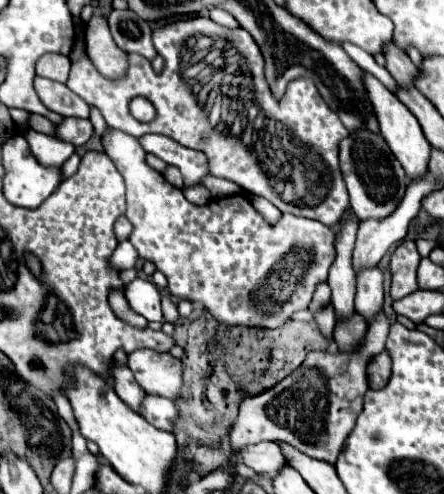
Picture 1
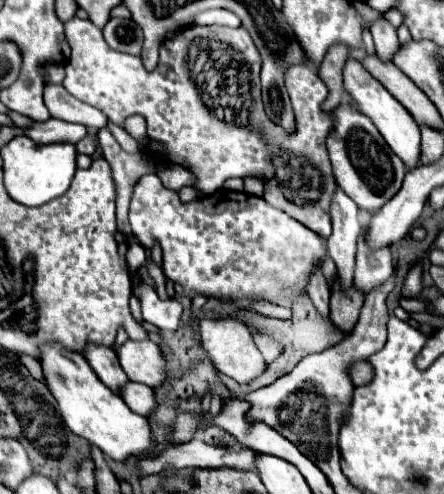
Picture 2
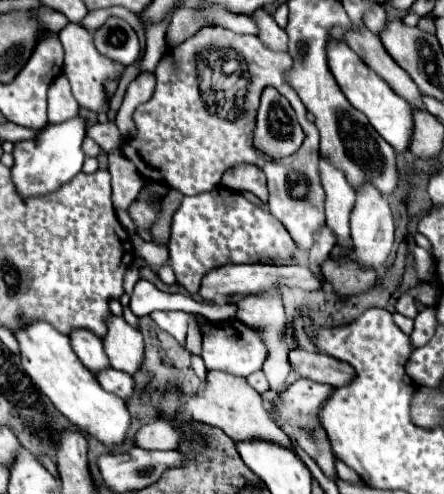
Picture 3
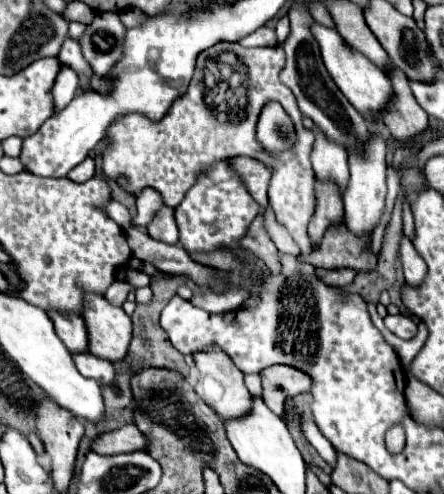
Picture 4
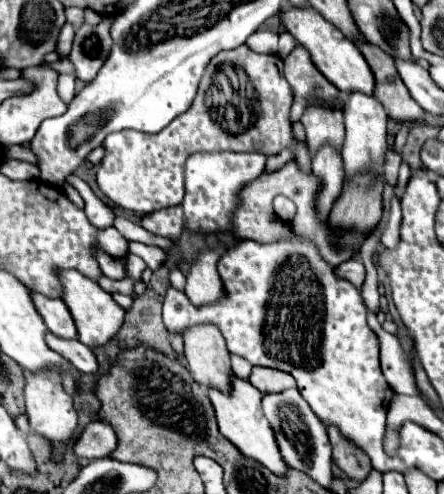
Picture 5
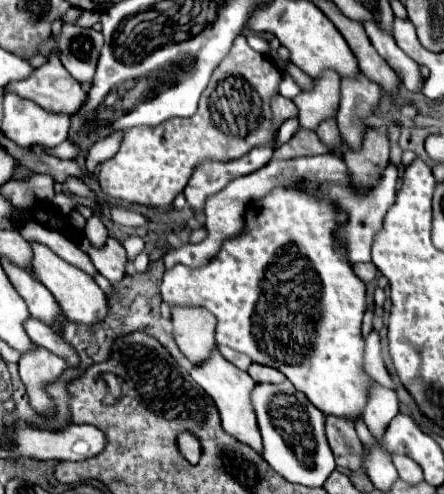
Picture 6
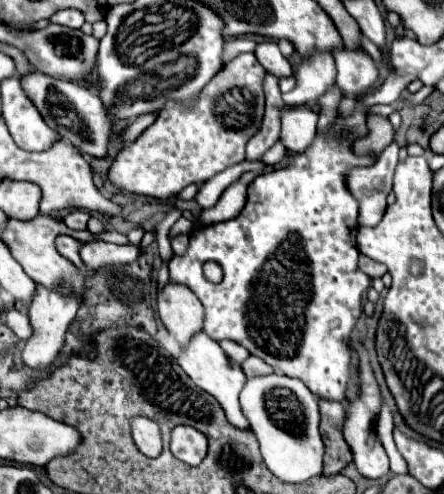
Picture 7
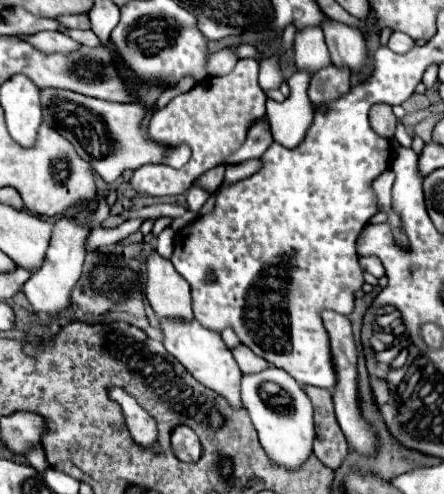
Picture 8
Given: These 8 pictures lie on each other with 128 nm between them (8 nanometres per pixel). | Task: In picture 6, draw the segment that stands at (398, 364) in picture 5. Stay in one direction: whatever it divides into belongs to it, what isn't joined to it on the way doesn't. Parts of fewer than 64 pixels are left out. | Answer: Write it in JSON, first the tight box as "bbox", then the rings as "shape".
{"bbox":[364,330,394,390],"shape":[[[372,330],[366,338],[366,356],[364,356],[364,368],[366,372],[382,386],[386,388],[392,388],[394,390],[394,380],[392,380],[392,374],[388,372],[386,364],[384,364],[384,358],[382,354],[382,344],[380,344],[380,334],[376,330]]]}

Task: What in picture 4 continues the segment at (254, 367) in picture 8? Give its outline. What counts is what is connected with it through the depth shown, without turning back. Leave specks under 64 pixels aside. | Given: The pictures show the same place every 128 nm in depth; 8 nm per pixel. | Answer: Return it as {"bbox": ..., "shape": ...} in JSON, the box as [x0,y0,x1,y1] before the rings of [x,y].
{"bbox":[262,364,312,419],"shape":[[[274,364],[262,370],[262,386],[264,386],[264,400],[267,406],[281,419],[284,417],[284,402],[288,396],[296,396],[300,392],[308,392],[312,386],[312,378],[298,368],[288,368],[286,364]]]}

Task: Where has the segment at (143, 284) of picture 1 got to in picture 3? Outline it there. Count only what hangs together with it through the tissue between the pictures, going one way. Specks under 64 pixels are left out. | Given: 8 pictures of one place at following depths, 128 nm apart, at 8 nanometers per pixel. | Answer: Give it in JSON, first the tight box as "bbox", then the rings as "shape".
{"bbox":[150,310,188,346],"shape":[[[156,310],[150,314],[152,320],[166,330],[168,334],[172,334],[182,346],[186,340],[186,332],[188,332],[188,314],[186,312],[168,312],[168,310]]]}

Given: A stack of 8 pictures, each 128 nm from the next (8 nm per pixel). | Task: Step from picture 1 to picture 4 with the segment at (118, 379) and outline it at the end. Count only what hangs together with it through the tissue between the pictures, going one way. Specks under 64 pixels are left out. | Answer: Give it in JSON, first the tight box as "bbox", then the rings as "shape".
{"bbox":[48,312,88,354],"shape":[[[50,312],[48,316],[54,322],[56,334],[60,336],[60,340],[64,340],[66,348],[72,354],[86,354],[88,352],[88,330],[86,330],[86,322],[82,316],[60,314],[60,312]]]}

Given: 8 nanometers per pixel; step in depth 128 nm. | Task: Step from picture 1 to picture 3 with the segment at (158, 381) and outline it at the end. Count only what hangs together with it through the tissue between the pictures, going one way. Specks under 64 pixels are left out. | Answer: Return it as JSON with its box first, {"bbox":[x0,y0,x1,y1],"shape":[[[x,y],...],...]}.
{"bbox":[104,316,144,376],"shape":[[[112,316],[108,320],[108,334],[104,336],[104,350],[112,368],[134,376],[144,362],[144,338],[140,330],[128,326],[124,318]]]}

